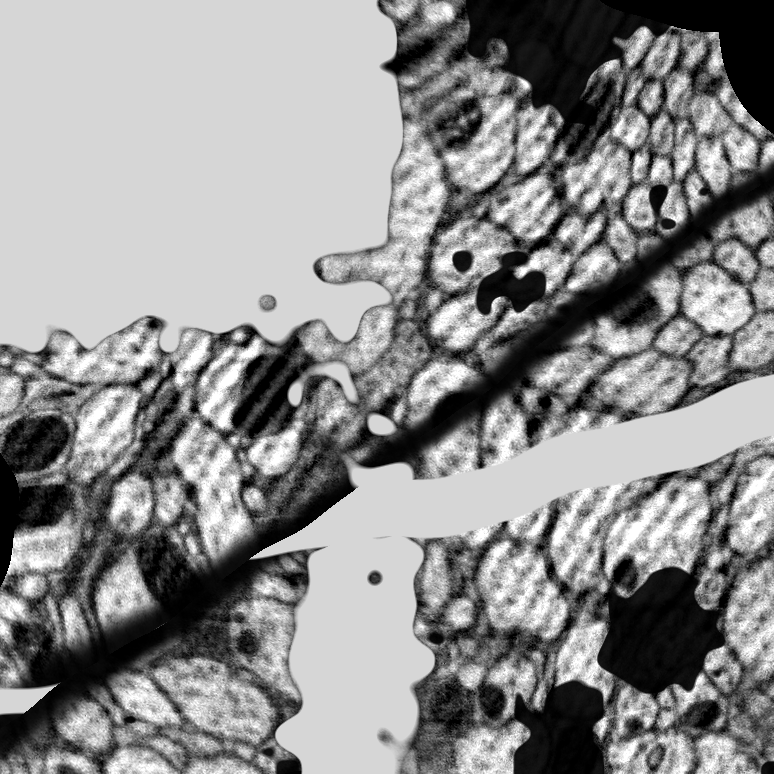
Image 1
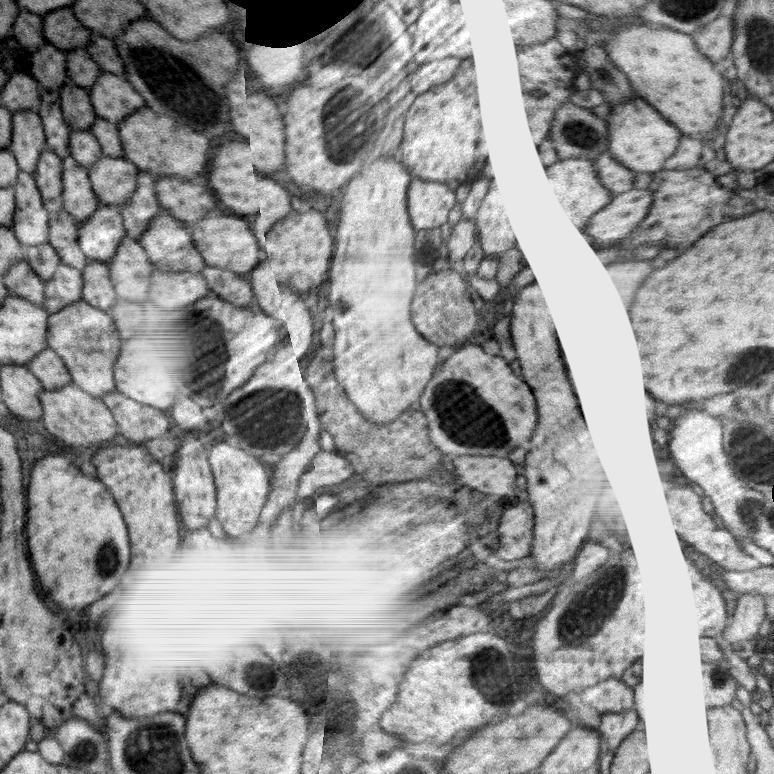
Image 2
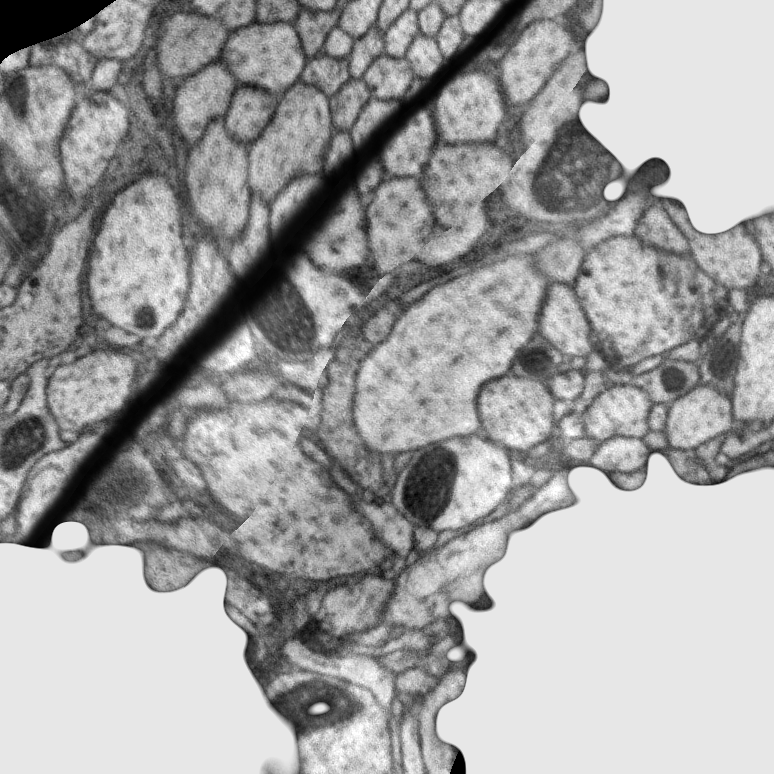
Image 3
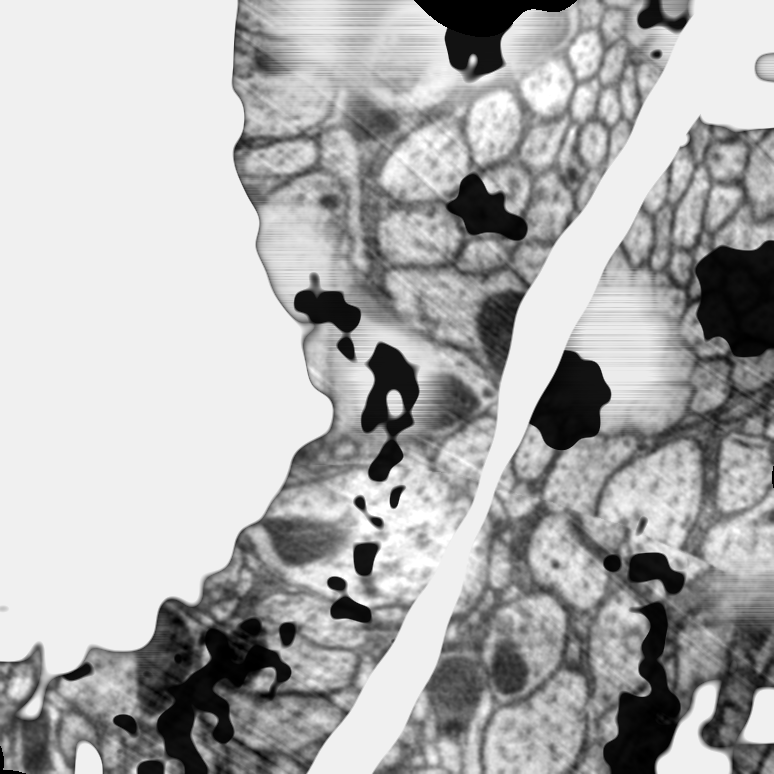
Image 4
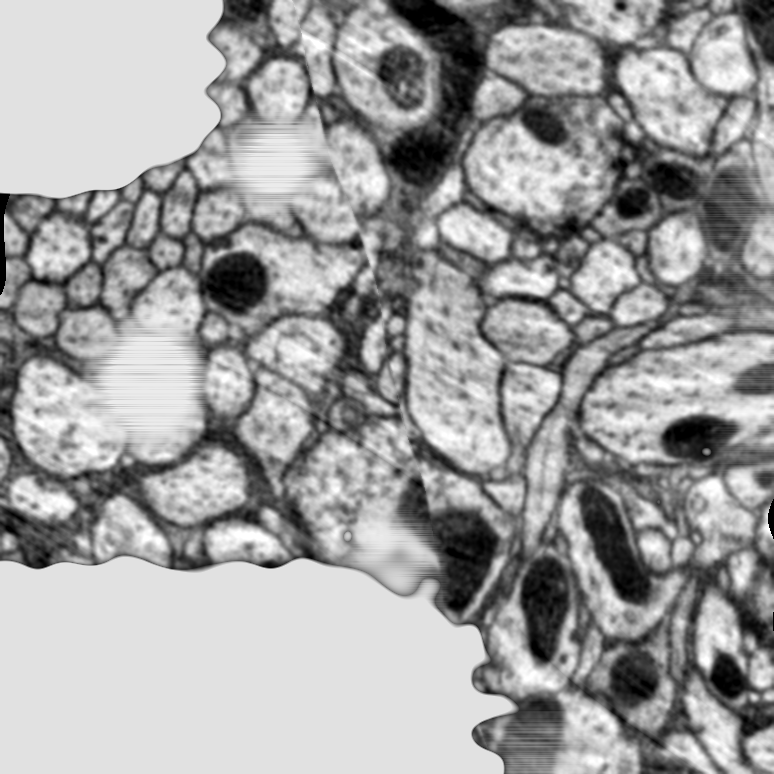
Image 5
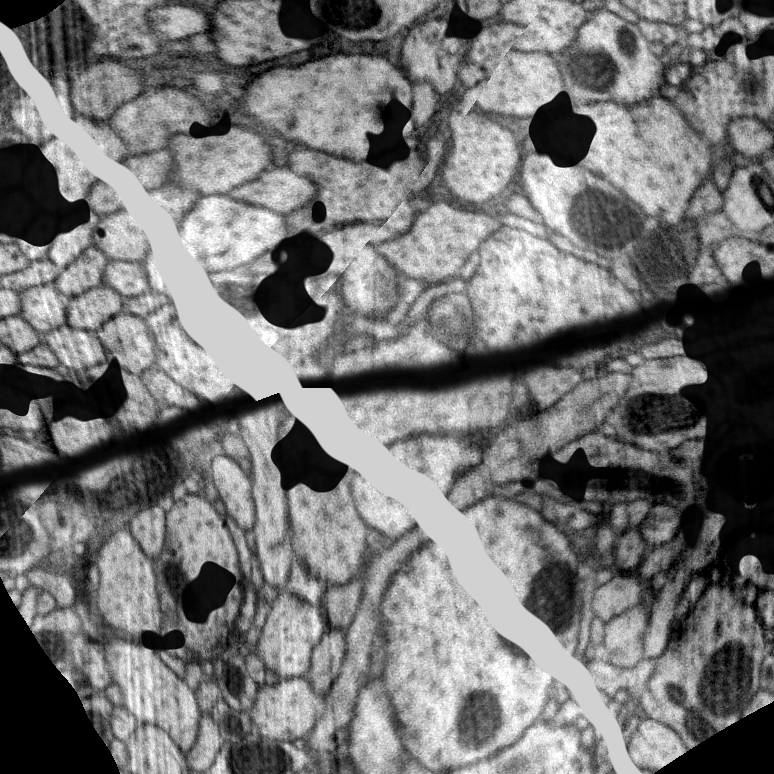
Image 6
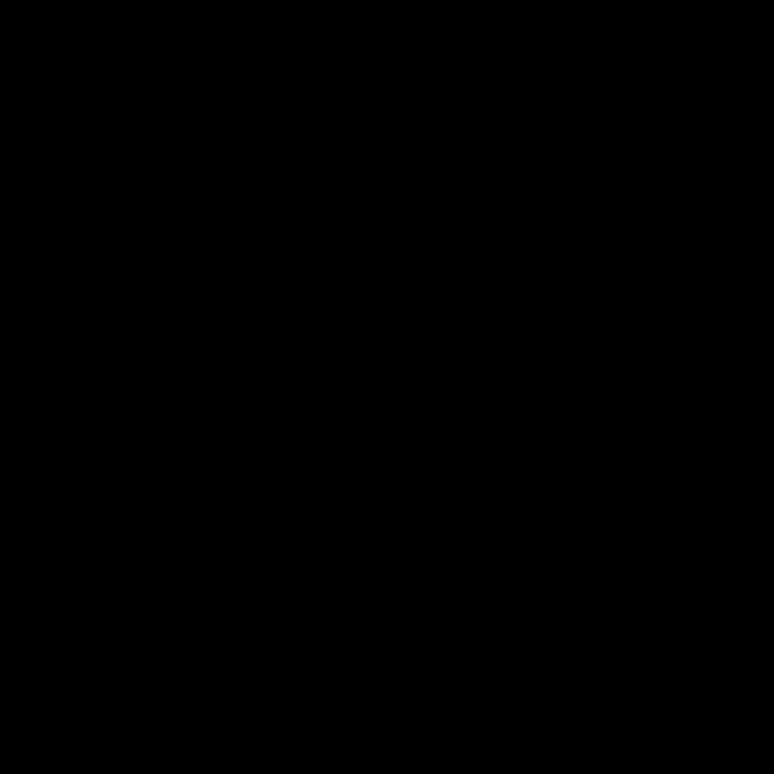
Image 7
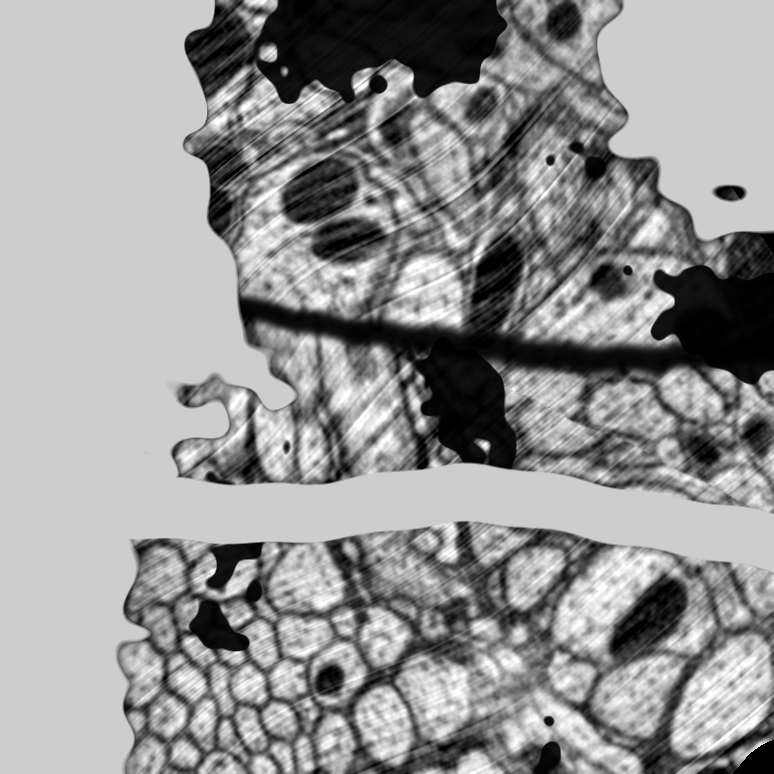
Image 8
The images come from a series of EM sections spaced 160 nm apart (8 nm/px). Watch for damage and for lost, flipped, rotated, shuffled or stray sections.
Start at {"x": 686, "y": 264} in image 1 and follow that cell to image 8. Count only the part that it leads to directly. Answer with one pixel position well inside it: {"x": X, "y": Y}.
{"x": 166, "y": 716}

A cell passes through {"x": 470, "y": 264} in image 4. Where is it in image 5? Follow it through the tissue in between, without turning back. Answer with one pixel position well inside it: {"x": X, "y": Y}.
{"x": 271, "y": 211}

